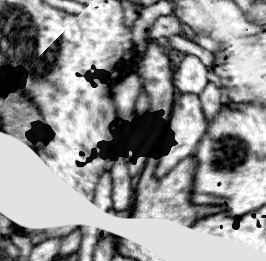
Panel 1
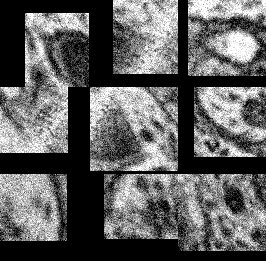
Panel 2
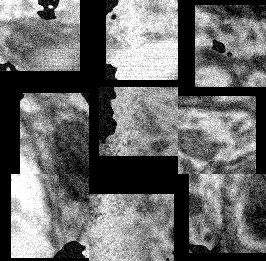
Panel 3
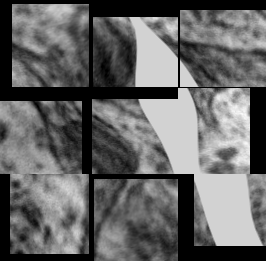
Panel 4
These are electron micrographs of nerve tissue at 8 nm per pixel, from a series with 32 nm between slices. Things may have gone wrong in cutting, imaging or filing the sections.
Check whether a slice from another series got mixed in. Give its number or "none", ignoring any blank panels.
1

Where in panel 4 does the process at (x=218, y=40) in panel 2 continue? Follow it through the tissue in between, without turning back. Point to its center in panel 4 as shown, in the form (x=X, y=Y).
(x=261, y=70)

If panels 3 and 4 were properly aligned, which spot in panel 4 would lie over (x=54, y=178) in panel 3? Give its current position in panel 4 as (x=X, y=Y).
(x=74, y=164)

